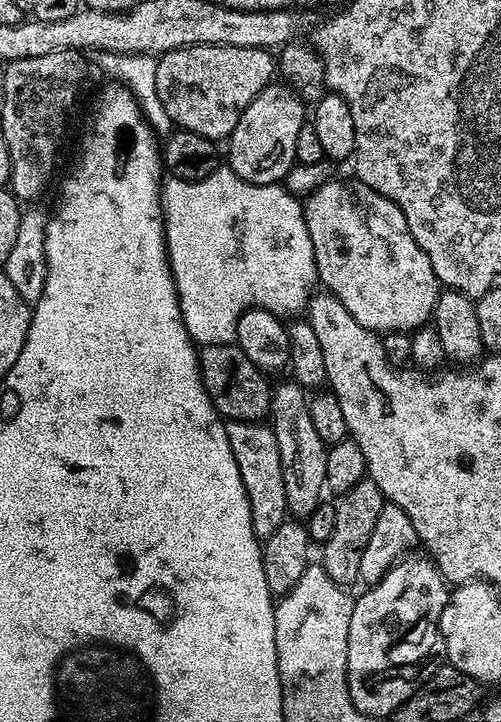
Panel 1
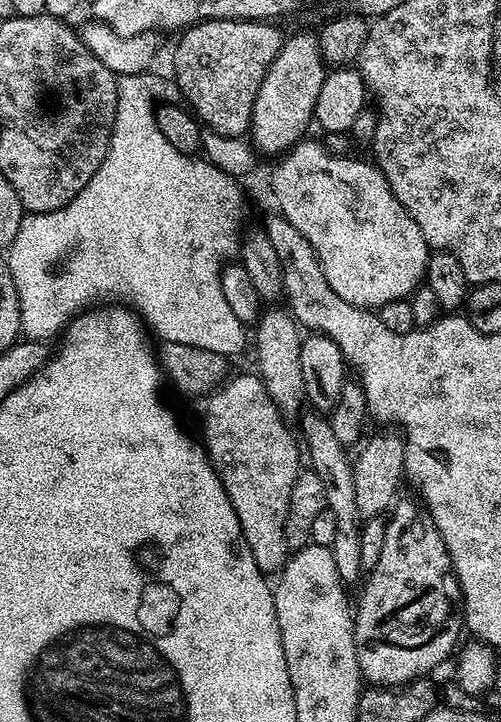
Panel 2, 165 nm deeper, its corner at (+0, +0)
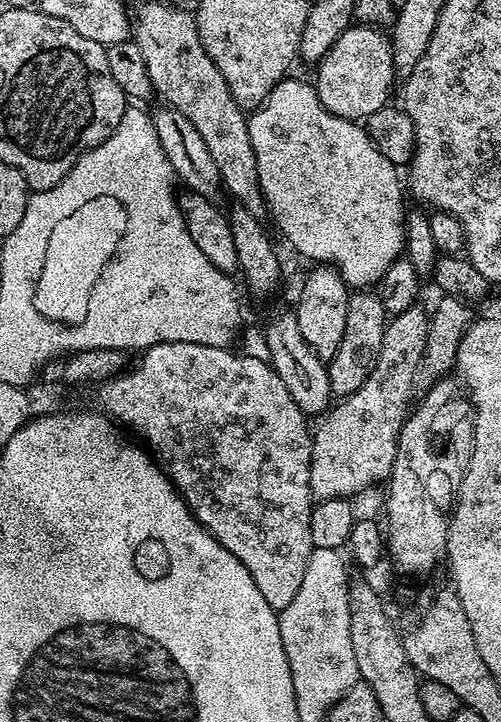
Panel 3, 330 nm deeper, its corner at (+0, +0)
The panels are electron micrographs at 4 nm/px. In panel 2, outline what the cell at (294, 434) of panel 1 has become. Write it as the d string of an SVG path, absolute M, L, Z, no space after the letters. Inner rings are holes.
M268 306L261 311L260 318L254 325L254 331L256 331L257 368L255 371L266 386L274 406L280 408L280 413L285 418L292 418L292 415L295 417L306 404L300 358L302 354L302 346L300 345L302 339L301 325L297 324L296 319L287 307Z

